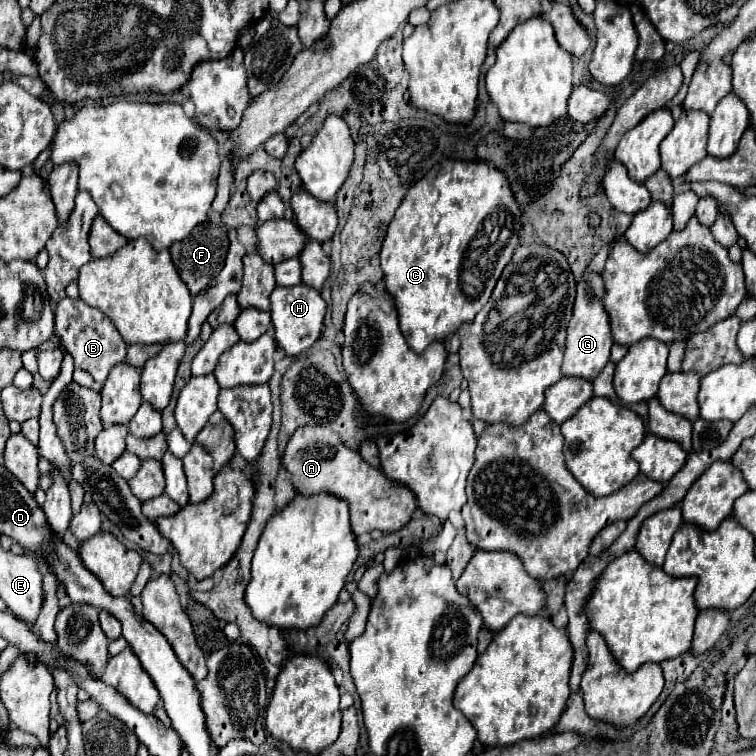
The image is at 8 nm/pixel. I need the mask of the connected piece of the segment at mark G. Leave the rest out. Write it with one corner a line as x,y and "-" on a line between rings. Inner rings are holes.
585,270
585,276
577,284
577,298
573,306
573,318
567,326
567,348
565,348
565,360
563,360
563,376
575,376
593,380
601,374
605,364
609,362
613,338
609,328
609,316
603,308
603,280
601,274
591,274

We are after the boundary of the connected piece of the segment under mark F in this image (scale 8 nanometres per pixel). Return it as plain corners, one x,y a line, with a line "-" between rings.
209,218
207,222
199,224
185,240
175,242
169,252
173,258
173,264
181,276
181,280
187,284
191,296
199,294
201,290
205,290
215,276
221,272
223,264
225,264
225,254
229,250
229,238
227,238
227,226
219,220
219,218

